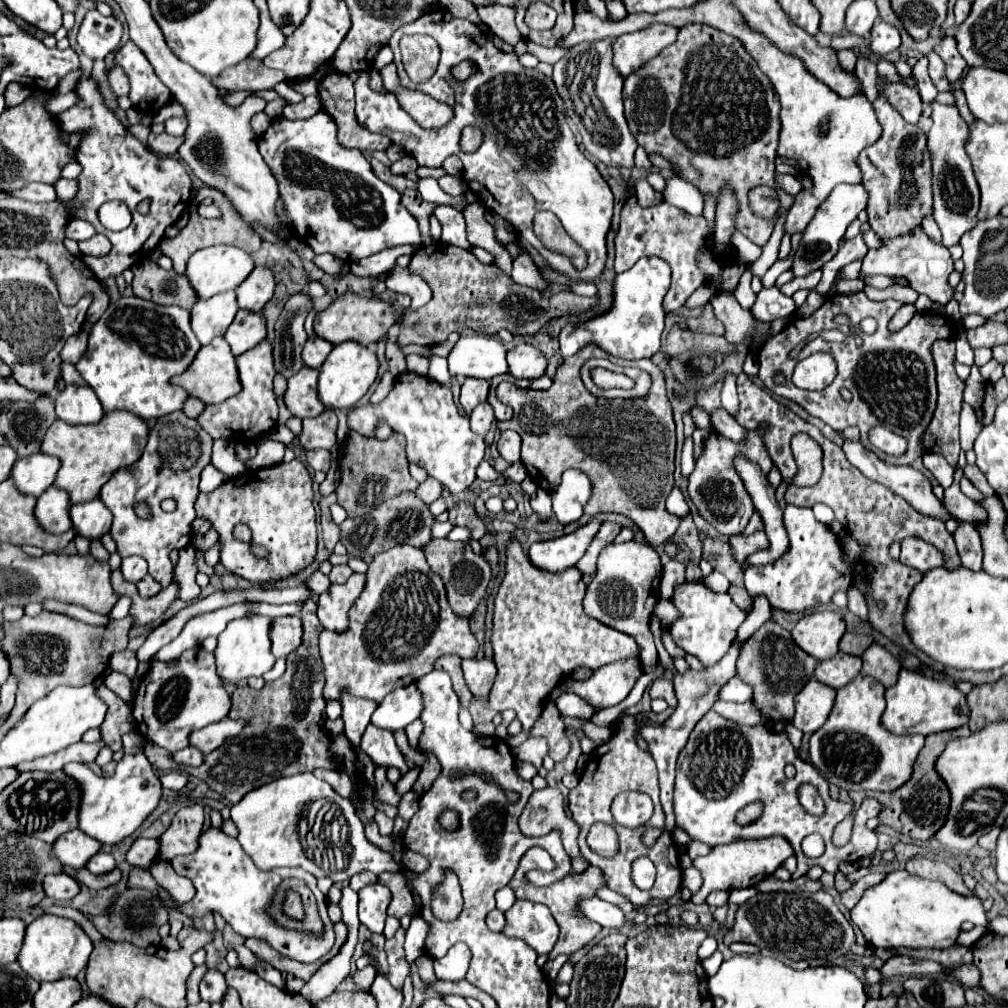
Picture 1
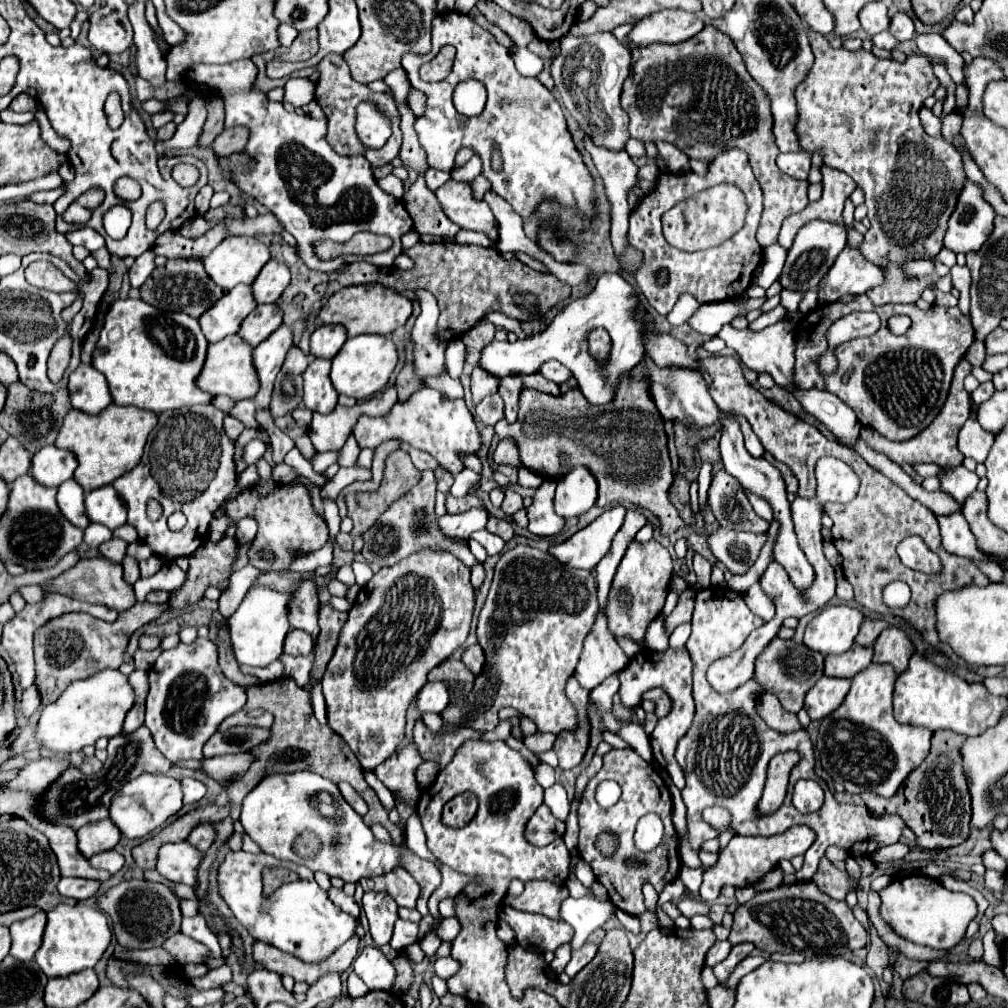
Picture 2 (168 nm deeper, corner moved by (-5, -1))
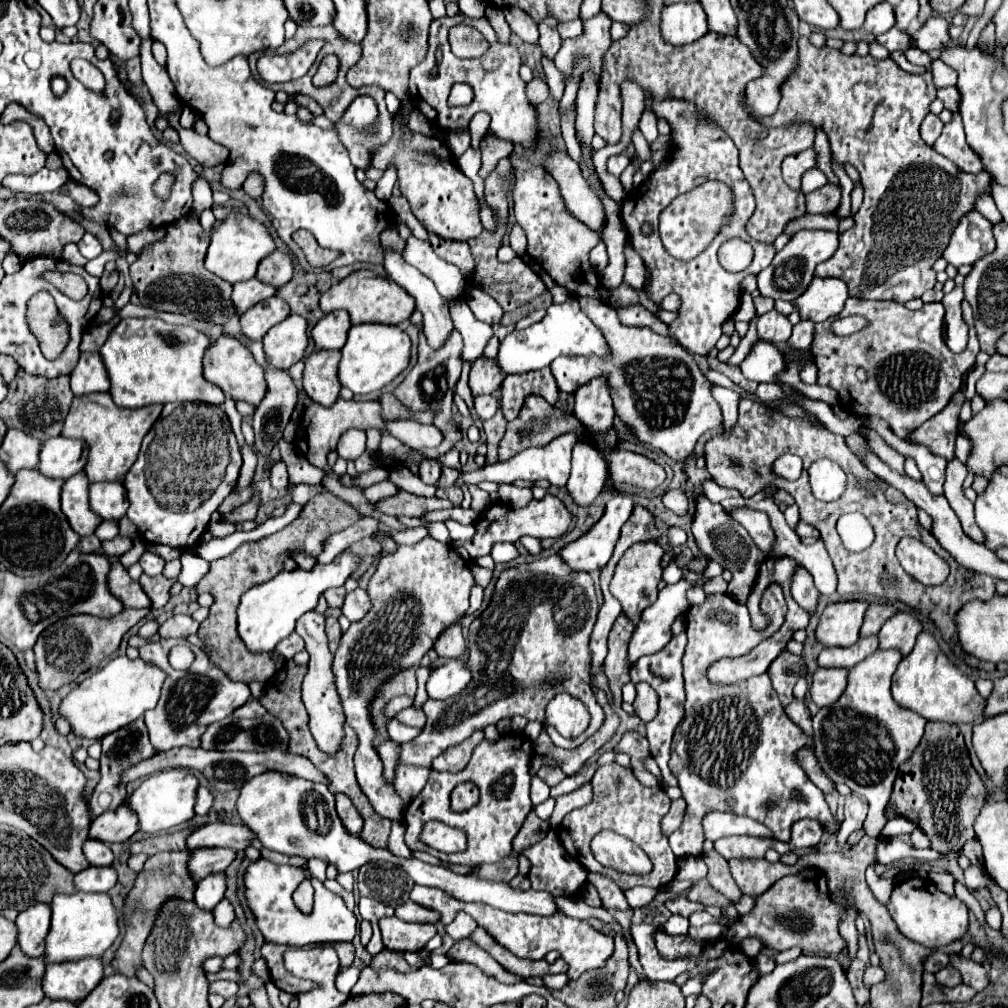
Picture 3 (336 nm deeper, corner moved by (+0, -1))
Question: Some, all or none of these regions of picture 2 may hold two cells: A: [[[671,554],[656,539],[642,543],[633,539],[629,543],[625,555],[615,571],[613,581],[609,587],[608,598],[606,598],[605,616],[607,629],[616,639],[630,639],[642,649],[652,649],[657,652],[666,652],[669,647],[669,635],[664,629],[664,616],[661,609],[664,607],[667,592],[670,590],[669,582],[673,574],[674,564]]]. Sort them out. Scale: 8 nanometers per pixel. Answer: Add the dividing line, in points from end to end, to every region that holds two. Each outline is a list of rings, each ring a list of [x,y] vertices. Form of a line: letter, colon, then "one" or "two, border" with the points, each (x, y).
A: two, border (660, 615), (652, 621), (644, 635), (644, 642), (648, 648)

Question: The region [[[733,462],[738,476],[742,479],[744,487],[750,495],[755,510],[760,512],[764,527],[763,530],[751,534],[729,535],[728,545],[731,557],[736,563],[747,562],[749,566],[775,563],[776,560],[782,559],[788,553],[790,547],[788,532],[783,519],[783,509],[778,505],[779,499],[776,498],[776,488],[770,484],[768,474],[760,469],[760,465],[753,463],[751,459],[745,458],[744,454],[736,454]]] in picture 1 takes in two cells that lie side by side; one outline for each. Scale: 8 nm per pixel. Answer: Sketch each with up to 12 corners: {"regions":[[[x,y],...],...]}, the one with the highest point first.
{"regions":[[[736,454],[733,462],[760,512],[769,541],[746,558],[749,566],[775,563],[790,540],[776,488],[758,463]],[[764,530],[729,535],[733,561],[742,564],[752,553],[766,549]]]}

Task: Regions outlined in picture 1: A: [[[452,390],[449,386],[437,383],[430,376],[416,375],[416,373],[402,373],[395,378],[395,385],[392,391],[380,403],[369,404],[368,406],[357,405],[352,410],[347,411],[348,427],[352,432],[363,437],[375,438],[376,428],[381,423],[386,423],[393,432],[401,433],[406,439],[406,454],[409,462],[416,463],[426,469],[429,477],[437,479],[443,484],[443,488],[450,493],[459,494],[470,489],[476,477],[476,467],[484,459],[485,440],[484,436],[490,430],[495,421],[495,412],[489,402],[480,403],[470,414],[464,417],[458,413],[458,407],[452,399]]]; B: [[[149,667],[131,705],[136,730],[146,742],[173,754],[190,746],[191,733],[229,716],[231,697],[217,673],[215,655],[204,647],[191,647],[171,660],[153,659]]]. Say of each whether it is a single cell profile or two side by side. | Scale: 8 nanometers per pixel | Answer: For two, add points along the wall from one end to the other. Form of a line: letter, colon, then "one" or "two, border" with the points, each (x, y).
A: two, border (468, 415), (470, 428), (483, 436)
B: one

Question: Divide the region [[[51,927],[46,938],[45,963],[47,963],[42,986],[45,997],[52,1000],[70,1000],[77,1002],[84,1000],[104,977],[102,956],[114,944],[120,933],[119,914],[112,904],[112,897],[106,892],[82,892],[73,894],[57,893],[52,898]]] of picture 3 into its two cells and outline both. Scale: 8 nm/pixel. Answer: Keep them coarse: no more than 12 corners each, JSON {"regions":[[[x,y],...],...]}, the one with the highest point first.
{"regions":[[[106,892],[52,898],[45,963],[102,957],[120,933]],[[99,956],[47,963],[52,1000],[84,1000],[104,977]]]}

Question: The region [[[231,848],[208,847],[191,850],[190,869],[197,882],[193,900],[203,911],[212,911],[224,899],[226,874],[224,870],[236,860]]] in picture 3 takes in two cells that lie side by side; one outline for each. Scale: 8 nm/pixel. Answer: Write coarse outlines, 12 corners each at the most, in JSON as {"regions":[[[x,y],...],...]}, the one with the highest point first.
{"regions":[[[231,848],[191,850],[191,874],[199,880],[236,860]],[[224,871],[211,873],[197,883],[193,900],[212,911],[224,899]]]}

